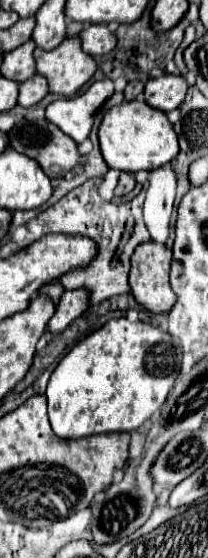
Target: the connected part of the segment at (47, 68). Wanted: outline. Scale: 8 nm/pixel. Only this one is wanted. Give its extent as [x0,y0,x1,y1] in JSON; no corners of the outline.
[35,37,97,95]

